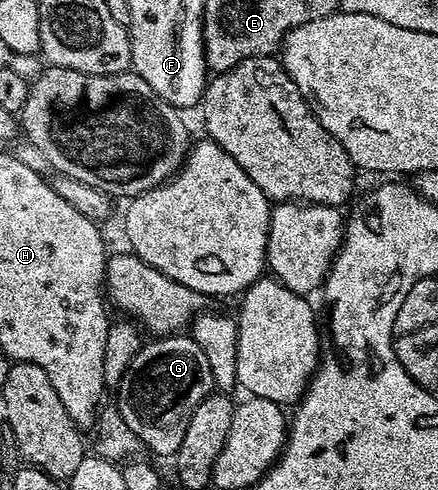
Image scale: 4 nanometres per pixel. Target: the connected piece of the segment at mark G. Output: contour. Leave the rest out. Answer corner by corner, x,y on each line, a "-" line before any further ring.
189,334
160,336
151,341
151,344
150,341
143,343
140,354
132,358
122,383
116,389
116,406
120,414
124,414
124,422
128,422
132,434
140,438
143,449
151,448
158,456
174,458
180,450
180,442
184,442
184,430
188,430
188,422
192,422
192,414
196,414
196,406
200,406
200,402
211,395
214,375
212,366
208,366
208,354
204,354
204,350

